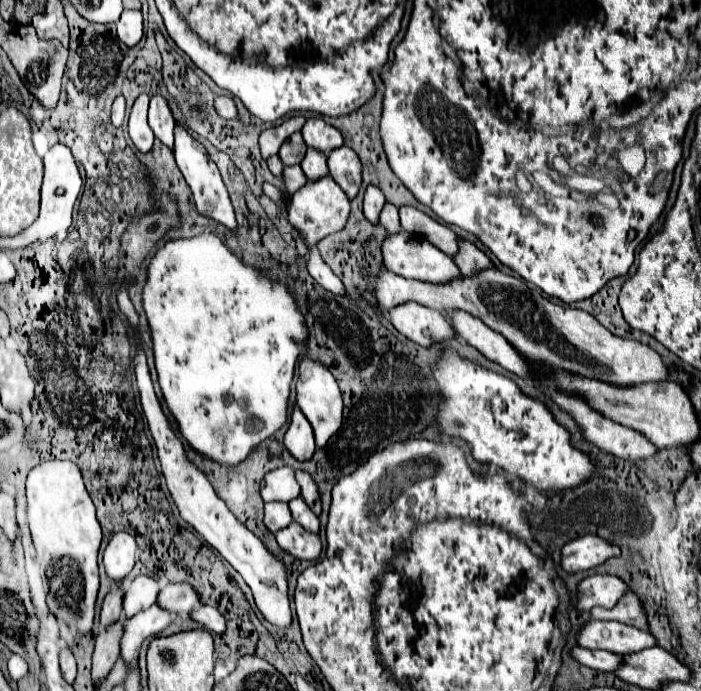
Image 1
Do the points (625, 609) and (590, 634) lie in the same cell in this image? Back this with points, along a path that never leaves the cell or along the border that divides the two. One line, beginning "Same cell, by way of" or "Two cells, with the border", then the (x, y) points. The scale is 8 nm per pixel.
Two cells, with the border (592, 618), (605, 621), (616, 621), (621, 622), (622, 624), (629, 624), (630, 626), (635, 626), (636, 628), (648, 629)

